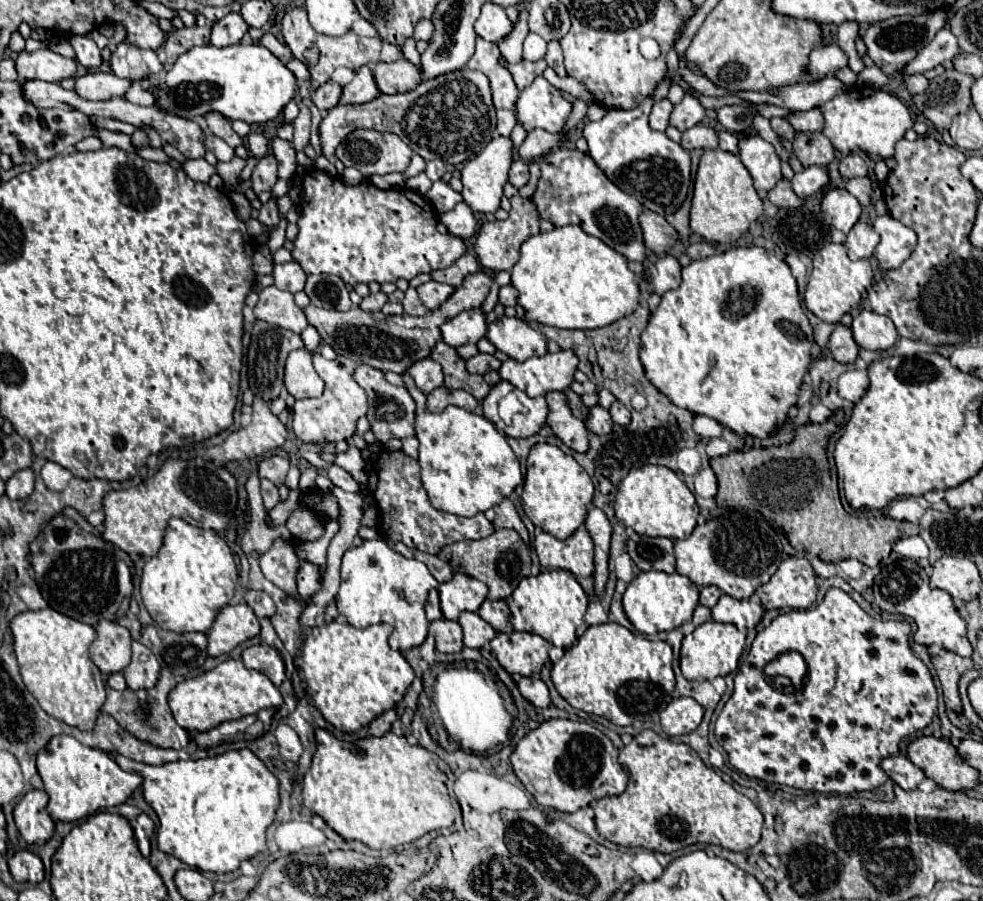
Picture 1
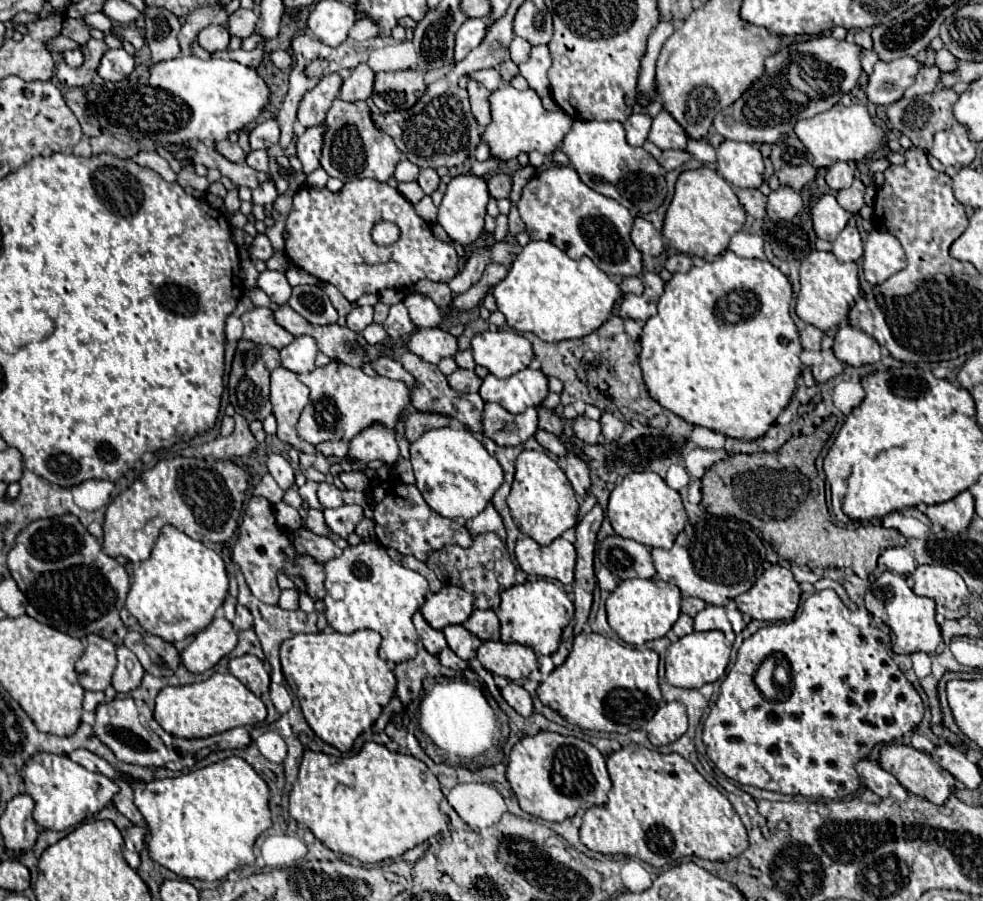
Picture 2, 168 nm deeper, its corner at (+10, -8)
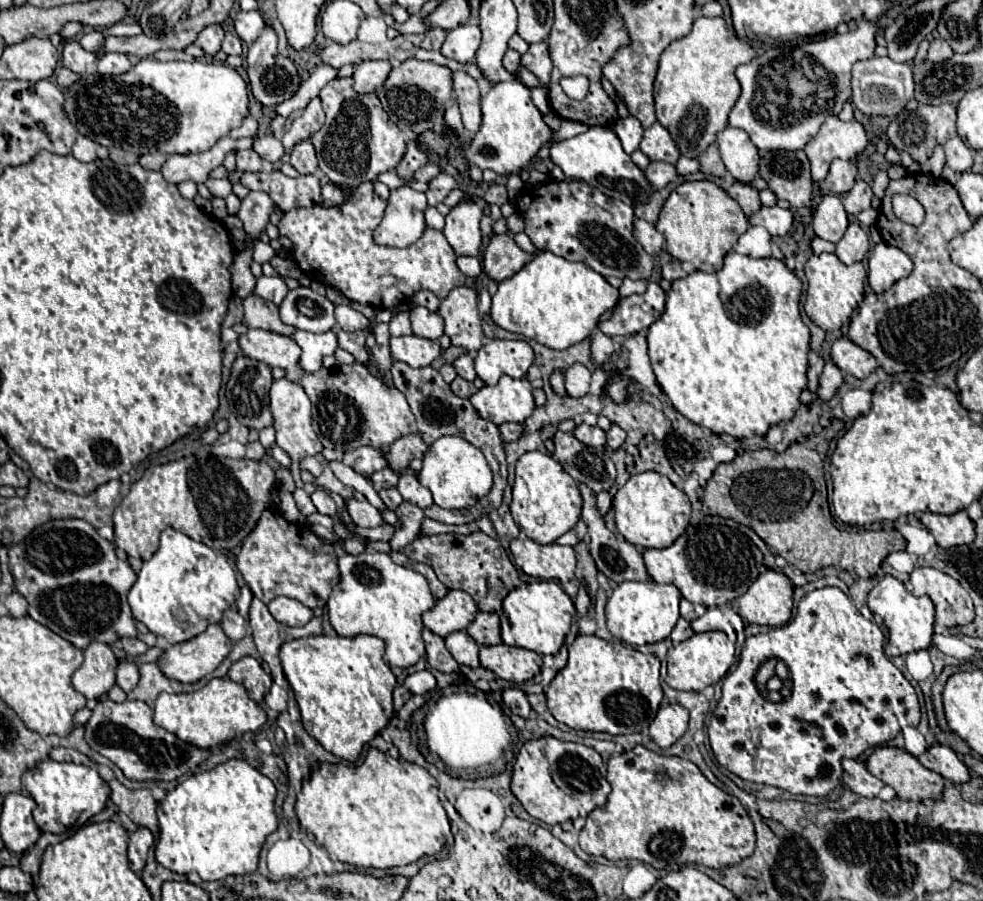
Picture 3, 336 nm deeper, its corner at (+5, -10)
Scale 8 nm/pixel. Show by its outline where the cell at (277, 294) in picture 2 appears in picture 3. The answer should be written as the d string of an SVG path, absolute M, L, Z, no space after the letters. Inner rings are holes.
M265 275L257 279L257 285L253 289L253 295L273 301L275 305L281 305L287 293L289 293L289 289L281 277L265 277Z

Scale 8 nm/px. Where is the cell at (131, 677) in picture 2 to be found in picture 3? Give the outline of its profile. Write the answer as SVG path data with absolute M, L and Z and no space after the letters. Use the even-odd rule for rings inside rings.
M121 659L119 661L119 667L117 667L117 685L129 693L137 687L139 683L139 667L133 663L133 661L127 661L127 659Z

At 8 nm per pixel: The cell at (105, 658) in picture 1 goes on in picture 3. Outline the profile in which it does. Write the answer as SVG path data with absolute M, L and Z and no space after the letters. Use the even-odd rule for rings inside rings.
M93 641L85 649L85 661L73 675L73 687L87 699L101 699L115 685L117 657L111 647Z

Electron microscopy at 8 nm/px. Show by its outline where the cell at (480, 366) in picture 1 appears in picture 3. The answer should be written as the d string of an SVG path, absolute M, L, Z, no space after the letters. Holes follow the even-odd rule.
M455 377L455 381L451 383L451 391L453 391L455 395L459 395L459 397L471 397L471 395L477 391L477 387L475 387L473 383L461 379L461 377Z

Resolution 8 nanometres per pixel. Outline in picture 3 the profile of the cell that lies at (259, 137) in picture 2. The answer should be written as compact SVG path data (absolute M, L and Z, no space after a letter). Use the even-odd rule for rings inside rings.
M253 137L251 139L219 139L217 145L213 145L209 151L203 153L185 153L185 155L171 155L161 173L169 183L181 183L181 181L195 181L195 183L205 183L207 175L211 169L219 167L223 163L223 157L233 151L233 149L251 149L253 147Z

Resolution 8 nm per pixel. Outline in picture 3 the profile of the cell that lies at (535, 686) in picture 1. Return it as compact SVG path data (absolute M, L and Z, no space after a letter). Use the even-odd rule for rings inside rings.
M505 689L503 691L503 703L519 717L529 719L531 717L531 705L527 701L527 693L521 689Z

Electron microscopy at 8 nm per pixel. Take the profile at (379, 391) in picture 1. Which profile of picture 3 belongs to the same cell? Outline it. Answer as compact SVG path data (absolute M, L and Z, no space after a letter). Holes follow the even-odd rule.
M359 447L345 453L343 463L353 467L361 475L373 475L375 471L381 471L387 465L385 453L375 447Z

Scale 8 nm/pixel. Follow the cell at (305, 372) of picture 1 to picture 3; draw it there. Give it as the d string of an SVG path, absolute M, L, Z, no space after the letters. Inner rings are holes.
M285 377L273 381L269 397L271 397L271 413L273 413L273 421L275 421L273 427L277 431L277 445L291 455L291 459L293 459L291 473L293 473L295 485L298 488L303 488L304 482L301 481L299 461L303 457L309 457L309 455L323 451L323 445L321 445L321 441L317 439L317 435L311 427L311 401L309 401L307 393L303 391L303 387L299 383L293 383Z

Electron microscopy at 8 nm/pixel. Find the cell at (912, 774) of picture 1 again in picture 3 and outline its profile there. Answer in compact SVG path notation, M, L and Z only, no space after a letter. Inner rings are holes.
M843 759L841 761L845 767L845 775L843 775L843 785L847 789L851 789L853 793L859 793L863 797L877 797L879 791L885 787L885 783L881 779L877 779L875 775L871 775L865 767L863 761L855 761L855 759Z

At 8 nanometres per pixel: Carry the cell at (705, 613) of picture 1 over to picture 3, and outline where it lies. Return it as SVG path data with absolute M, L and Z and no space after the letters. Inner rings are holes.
M679 619L677 625L675 625L675 629L673 629L673 633L671 633L671 641L673 641L673 645L677 645L677 643L681 643L681 641L693 637L693 635L695 633L691 629L691 623L685 621L685 619Z

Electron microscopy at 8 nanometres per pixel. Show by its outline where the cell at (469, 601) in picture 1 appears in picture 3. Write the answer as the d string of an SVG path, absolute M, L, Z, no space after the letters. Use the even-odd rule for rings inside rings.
M449 591L443 599L435 603L433 609L423 613L423 625L437 633L439 637L447 637L453 631L465 629L477 615L477 605L465 591Z

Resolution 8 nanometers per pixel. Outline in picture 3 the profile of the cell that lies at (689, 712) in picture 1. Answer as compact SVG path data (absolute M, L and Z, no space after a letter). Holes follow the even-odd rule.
M663 703L657 711L657 717L649 725L649 737L661 749L669 749L687 731L687 721L689 711L685 711L685 707Z

